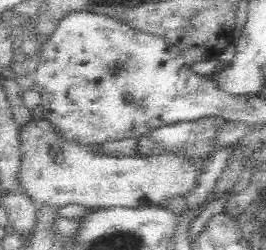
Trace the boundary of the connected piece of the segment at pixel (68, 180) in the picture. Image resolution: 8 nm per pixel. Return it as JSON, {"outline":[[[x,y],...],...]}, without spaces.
{"outline":[[[23,112],[18,128],[22,150],[19,180],[32,201],[56,207],[75,203],[86,209],[136,209],[183,197],[194,189],[197,177],[216,150],[243,147],[250,136],[243,123],[223,120],[216,125],[212,151],[206,157],[189,157],[183,147],[154,155],[140,155],[123,148],[117,155],[103,156],[90,147],[66,140],[58,134],[57,128],[37,113]]]}

